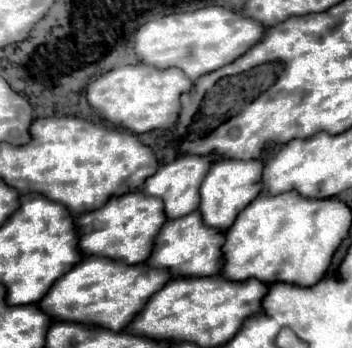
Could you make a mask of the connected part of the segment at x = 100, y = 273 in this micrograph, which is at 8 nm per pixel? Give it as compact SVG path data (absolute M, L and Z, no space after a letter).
M87 256L71 272L61 276L57 284L53 284L39 306L57 322L83 322L121 332L125 330L125 324L145 308L145 300L149 300L153 292L159 292L169 280L169 270L151 268L147 262L117 264L117 260Z

